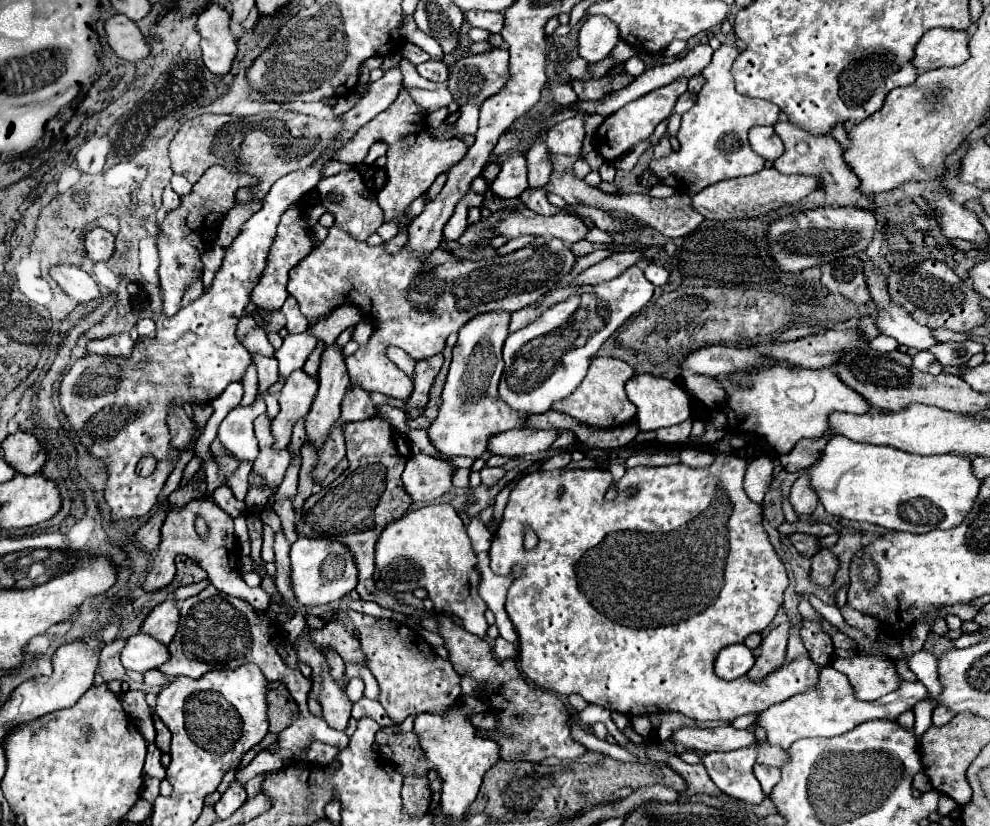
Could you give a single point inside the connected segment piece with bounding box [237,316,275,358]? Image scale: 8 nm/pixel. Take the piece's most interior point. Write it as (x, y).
(255, 340)

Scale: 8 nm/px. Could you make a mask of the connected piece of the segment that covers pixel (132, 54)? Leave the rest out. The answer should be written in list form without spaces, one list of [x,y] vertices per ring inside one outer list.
[[[117,14],[111,20],[107,20],[105,30],[107,30],[107,42],[119,58],[129,62],[147,58],[149,44],[145,42],[143,32],[133,20],[129,20],[123,14]]]

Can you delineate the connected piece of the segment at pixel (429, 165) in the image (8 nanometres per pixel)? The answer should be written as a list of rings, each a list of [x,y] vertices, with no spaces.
[[[401,90],[397,100],[383,110],[381,114],[377,114],[371,122],[367,122],[363,128],[359,128],[359,132],[355,134],[355,138],[351,140],[351,144],[343,146],[343,152],[339,152],[337,160],[347,162],[347,164],[361,164],[371,148],[371,144],[375,144],[377,140],[383,140],[389,144],[389,152],[387,152],[387,186],[383,186],[383,190],[377,194],[379,206],[383,210],[383,222],[391,222],[395,220],[399,230],[407,228],[415,216],[407,216],[407,208],[409,204],[421,196],[423,192],[429,190],[429,186],[433,184],[433,180],[447,172],[449,167],[459,162],[468,150],[467,145],[457,138],[435,140],[427,134],[427,128],[423,124],[423,110],[421,106],[417,106],[411,98],[411,94],[407,90]]]

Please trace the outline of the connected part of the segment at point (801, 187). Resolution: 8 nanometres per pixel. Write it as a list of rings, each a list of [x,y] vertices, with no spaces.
[[[763,168],[761,172],[755,172],[751,176],[739,176],[739,178],[729,178],[729,180],[711,184],[709,188],[701,190],[693,198],[693,208],[711,220],[753,218],[753,216],[769,214],[783,206],[795,204],[801,198],[815,192],[817,188],[819,188],[817,176],[783,176],[775,168]]]

